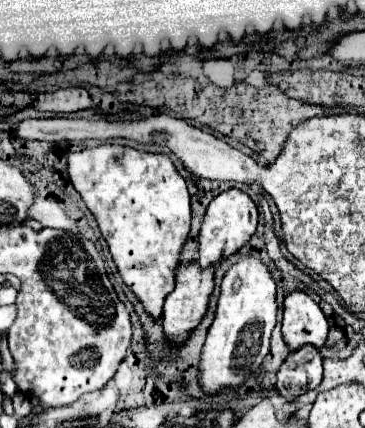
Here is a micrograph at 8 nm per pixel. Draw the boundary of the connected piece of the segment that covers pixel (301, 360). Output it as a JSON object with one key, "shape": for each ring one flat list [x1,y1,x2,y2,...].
{"shape":[[304,345,290,353,276,377,276,391,288,401,294,401,304,391,314,389,322,381,322,357,318,349]]}

